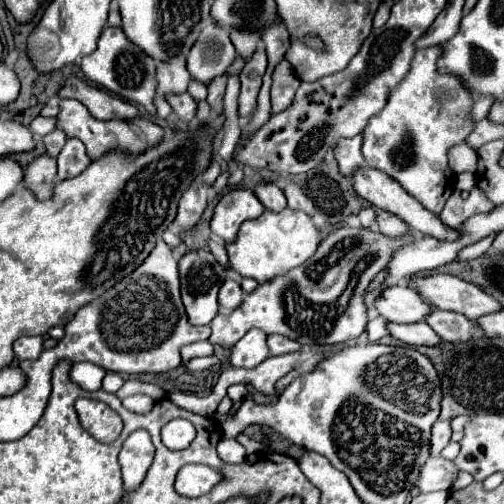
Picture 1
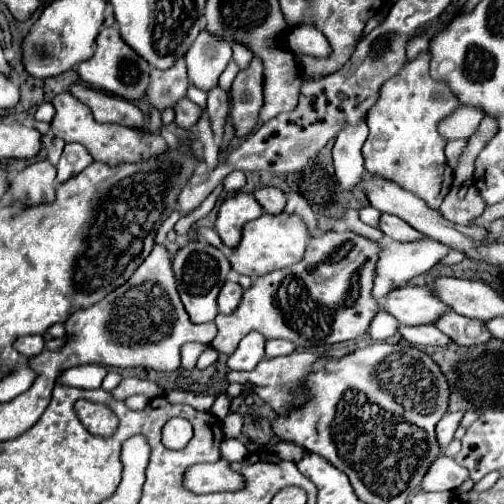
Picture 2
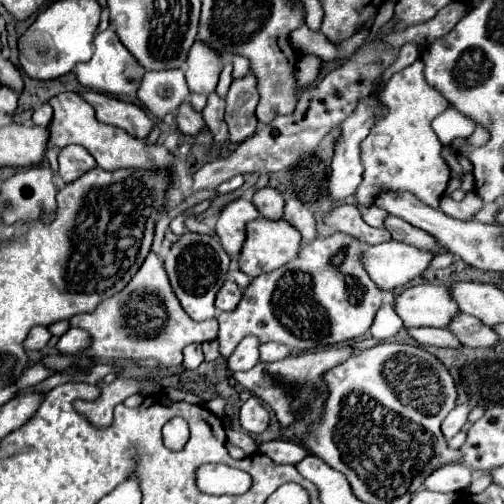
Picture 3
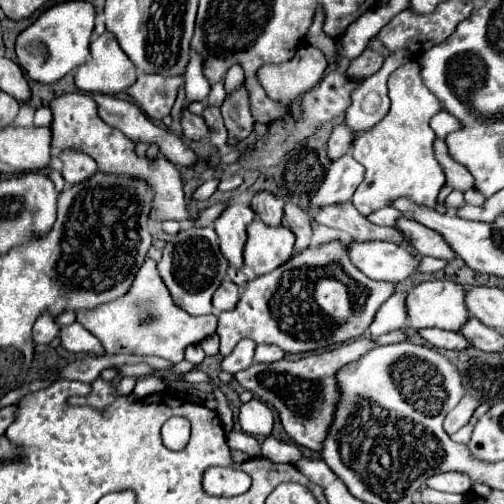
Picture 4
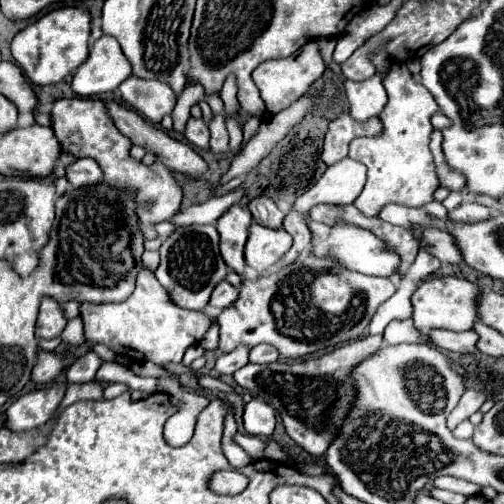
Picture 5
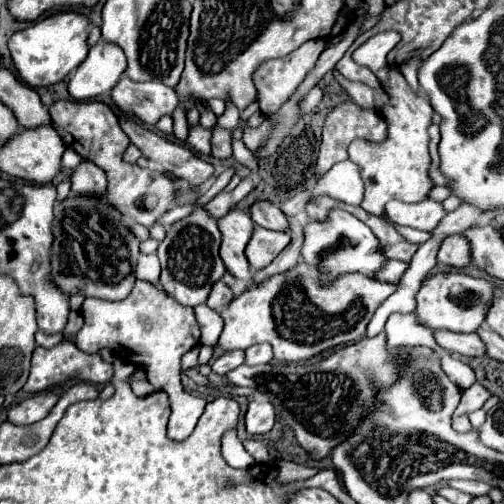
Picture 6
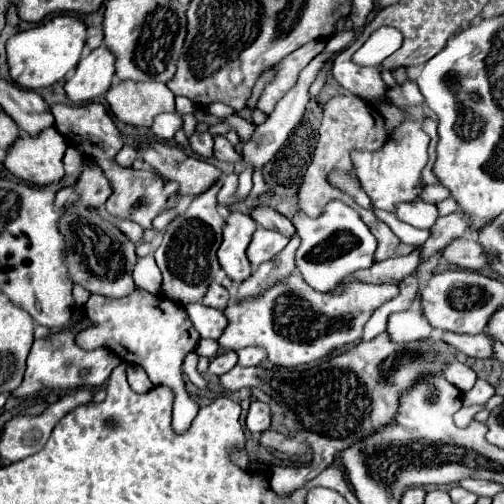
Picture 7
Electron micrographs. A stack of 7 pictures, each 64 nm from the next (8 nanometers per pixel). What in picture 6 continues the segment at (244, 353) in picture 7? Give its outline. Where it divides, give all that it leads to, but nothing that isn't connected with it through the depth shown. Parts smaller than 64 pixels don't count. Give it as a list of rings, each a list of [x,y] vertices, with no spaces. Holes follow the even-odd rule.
[[[260,344],[260,346],[250,346],[246,350],[246,364],[250,366],[258,366],[258,364],[266,364],[274,358],[272,354],[272,346],[270,344]]]

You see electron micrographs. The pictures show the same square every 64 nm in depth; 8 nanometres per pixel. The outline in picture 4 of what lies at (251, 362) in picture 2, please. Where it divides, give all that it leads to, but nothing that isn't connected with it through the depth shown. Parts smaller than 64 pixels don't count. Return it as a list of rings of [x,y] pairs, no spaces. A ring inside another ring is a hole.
[[[248,338],[240,340],[236,344],[236,348],[232,350],[232,354],[220,362],[220,368],[230,374],[236,374],[240,370],[250,368],[254,364],[254,350],[256,350],[256,342],[252,342]]]

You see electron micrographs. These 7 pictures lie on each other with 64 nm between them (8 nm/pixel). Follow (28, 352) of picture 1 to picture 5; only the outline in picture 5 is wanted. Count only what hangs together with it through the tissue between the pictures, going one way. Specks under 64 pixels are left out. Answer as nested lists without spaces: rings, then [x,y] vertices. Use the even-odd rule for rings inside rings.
[[[44,298],[36,322],[36,338],[52,340],[62,334],[64,326],[66,326],[66,318],[62,314],[60,304],[56,304],[56,300],[52,298]]]

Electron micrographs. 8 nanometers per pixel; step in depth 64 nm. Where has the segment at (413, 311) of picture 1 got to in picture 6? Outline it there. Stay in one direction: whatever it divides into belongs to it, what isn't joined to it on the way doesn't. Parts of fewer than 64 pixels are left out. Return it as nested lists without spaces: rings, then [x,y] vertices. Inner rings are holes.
[[[436,274],[428,278],[422,288],[416,294],[416,318],[422,326],[428,326],[432,330],[444,328],[452,332],[476,332],[476,328],[482,324],[486,308],[490,300],[494,298],[496,290],[488,280],[472,278],[466,274]]]

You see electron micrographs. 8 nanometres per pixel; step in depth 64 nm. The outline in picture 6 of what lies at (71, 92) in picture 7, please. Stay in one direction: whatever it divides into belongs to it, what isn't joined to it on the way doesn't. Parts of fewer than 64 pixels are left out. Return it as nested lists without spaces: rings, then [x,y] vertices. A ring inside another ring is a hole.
[[[98,42],[90,48],[88,58],[76,68],[68,82],[74,100],[90,100],[110,92],[126,70],[124,52],[112,42]]]

